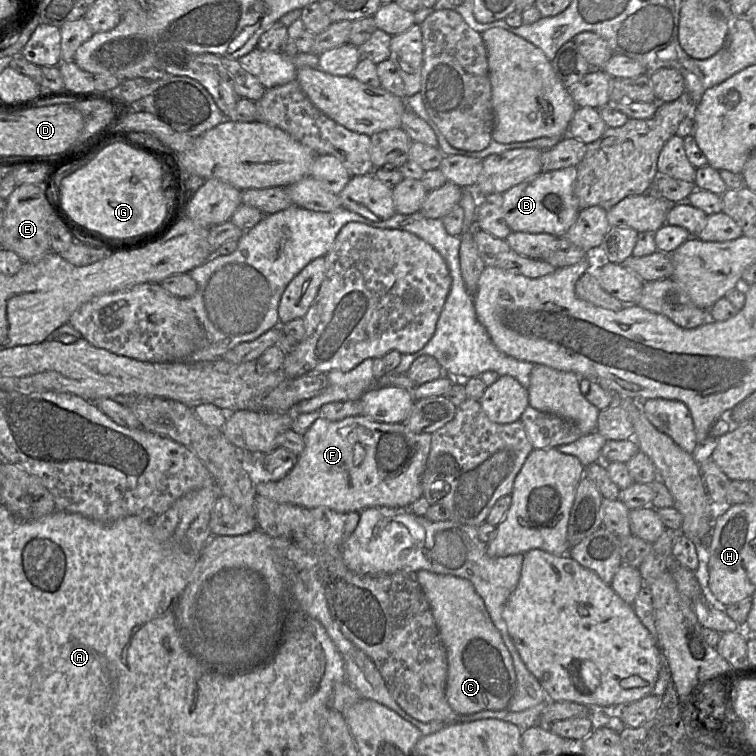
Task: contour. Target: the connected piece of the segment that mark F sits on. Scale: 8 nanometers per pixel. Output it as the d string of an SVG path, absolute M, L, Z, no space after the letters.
M364 415L339 421L320 417L303 435L305 449L293 469L279 480L256 485L258 495L305 508L327 507L336 512L361 512L370 507L410 507L422 496L421 478L430 451L431 434L415 434L404 423L382 423Z

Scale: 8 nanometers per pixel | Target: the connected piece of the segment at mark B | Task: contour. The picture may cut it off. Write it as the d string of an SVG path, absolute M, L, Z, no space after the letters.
M576 167L542 171L505 191L497 198L505 221L513 232L546 233L564 237L580 212L574 195Z

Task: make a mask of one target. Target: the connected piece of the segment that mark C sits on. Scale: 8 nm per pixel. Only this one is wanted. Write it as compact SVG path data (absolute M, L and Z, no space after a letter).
M427 570L417 571L416 576L446 650L445 696L450 707L459 715L506 709L516 689L513 660L472 582Z

